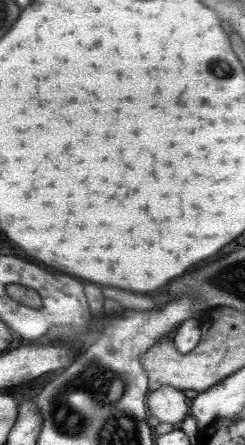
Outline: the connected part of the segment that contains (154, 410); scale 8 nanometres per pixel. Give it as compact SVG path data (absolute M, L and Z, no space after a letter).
M162 386L151 392L147 405L150 407L151 414L165 424L177 424L185 420L185 416L189 414L187 396L183 396L179 390L171 386Z

